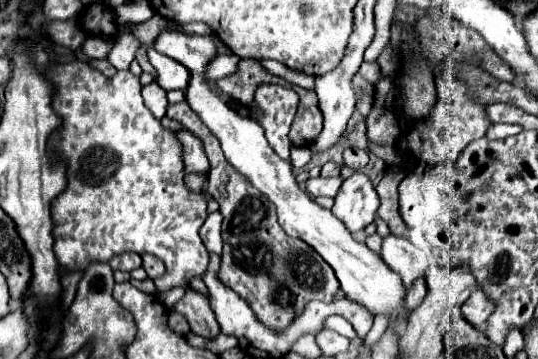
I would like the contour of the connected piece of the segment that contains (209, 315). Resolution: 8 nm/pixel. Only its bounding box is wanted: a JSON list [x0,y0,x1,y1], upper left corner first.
[175,288,219,338]

